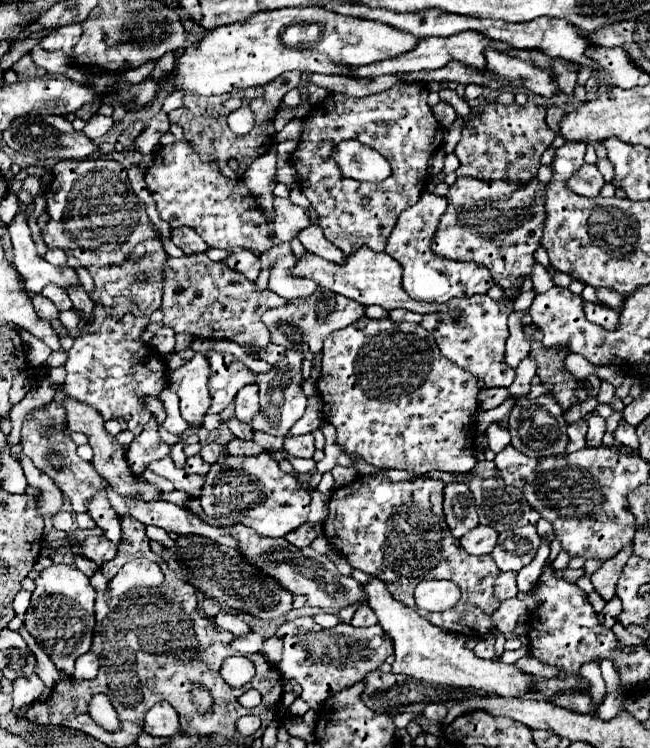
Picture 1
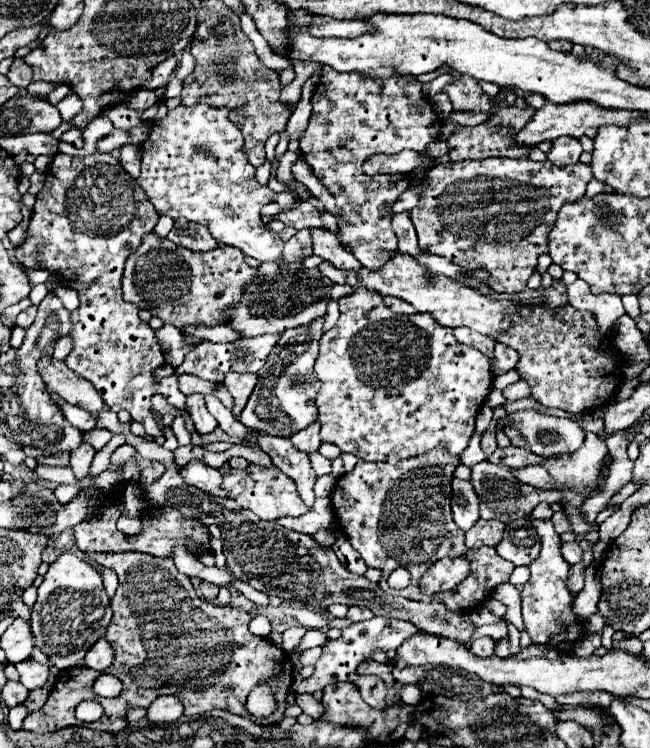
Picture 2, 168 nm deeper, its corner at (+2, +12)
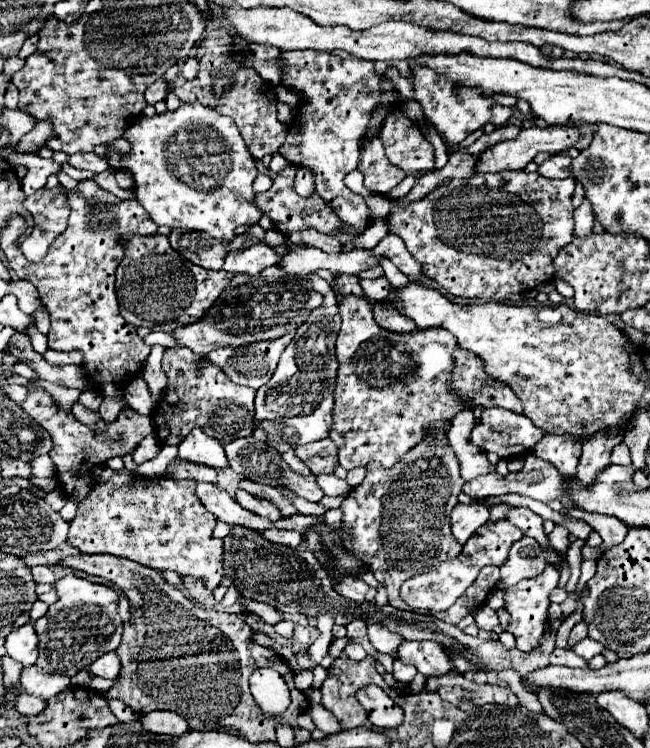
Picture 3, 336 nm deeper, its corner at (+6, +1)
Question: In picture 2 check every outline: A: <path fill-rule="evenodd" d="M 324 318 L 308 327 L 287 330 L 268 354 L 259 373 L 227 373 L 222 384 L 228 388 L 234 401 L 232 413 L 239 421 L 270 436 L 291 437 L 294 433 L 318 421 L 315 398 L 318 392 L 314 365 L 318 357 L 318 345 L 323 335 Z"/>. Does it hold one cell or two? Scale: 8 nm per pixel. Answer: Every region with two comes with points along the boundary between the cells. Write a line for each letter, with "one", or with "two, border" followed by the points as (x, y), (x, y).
A: two, border (256, 373), (256, 383), (238, 416)

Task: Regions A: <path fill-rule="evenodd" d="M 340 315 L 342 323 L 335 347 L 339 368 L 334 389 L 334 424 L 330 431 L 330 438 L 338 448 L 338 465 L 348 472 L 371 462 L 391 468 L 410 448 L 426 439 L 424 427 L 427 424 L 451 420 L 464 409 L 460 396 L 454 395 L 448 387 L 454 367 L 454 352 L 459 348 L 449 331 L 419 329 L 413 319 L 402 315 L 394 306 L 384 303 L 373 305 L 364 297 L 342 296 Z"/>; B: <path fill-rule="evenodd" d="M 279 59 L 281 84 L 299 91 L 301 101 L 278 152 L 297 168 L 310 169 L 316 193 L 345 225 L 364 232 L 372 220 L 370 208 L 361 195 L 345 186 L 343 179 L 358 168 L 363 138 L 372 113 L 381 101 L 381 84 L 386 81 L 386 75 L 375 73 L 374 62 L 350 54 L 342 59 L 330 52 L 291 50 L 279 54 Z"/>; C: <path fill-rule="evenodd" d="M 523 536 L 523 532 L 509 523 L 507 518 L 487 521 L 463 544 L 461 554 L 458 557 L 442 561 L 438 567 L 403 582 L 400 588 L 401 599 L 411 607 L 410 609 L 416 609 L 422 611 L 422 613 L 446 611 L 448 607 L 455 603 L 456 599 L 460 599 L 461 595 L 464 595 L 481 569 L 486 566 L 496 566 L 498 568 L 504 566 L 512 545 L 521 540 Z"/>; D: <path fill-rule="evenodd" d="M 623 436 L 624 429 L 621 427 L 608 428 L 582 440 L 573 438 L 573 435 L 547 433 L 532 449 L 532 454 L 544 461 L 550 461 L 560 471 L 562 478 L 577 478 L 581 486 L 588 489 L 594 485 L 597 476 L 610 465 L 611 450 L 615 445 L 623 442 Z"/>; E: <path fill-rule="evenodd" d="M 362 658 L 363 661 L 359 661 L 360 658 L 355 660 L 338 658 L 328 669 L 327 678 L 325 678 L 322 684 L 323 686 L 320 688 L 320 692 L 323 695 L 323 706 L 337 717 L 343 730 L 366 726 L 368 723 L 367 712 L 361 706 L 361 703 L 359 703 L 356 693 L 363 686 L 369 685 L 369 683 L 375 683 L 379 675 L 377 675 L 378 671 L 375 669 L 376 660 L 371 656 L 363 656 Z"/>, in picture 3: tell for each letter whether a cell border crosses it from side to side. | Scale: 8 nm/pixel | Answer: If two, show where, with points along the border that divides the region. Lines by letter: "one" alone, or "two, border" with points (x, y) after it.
A: two, border (373, 305), (371, 307), (373, 319), (382, 328), (398, 333), (407, 333), (416, 329)
B: one
C: one
D: two, border (582, 440), (580, 455), (576, 464), (576, 477)
E: one

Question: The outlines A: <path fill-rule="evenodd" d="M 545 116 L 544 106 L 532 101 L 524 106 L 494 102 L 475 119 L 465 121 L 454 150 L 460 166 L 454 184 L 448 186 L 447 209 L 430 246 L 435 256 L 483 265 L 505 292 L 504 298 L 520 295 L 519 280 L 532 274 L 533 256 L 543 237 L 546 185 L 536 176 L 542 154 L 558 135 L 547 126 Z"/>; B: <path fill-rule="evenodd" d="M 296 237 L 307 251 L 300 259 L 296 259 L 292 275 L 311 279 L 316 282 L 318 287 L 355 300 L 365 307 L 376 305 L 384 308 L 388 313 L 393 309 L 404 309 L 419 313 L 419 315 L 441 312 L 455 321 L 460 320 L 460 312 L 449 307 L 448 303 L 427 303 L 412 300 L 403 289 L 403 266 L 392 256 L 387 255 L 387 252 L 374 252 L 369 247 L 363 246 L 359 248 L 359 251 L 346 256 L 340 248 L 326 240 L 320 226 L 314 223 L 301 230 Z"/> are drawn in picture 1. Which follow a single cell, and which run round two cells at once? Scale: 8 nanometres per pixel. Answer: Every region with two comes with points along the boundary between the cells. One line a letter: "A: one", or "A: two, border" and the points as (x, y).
A: two, border (456, 177), (469, 175), (485, 180), (507, 179), (517, 185), (524, 185), (535, 179)
B: two, border (306, 252), (310, 251), (339, 264), (343, 262), (346, 256)

